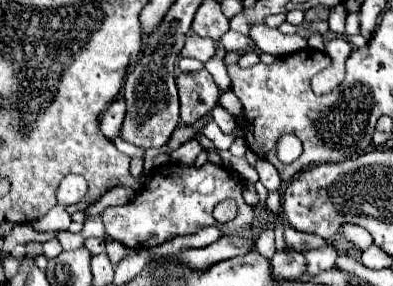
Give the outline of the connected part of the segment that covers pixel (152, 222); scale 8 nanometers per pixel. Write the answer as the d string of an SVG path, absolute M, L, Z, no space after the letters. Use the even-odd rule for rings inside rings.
M207 161L201 169L171 163L159 173L153 173L153 179L147 179L133 203L121 207L107 207L103 211L105 233L129 249L153 249L163 241L169 241L177 235L191 235L201 227L219 227L221 231L239 231L239 227L249 227L255 219L253 207L243 199L244 184L235 173L221 165ZM223 199L235 199L239 205L239 215L231 223L217 223L213 219L213 207Z

